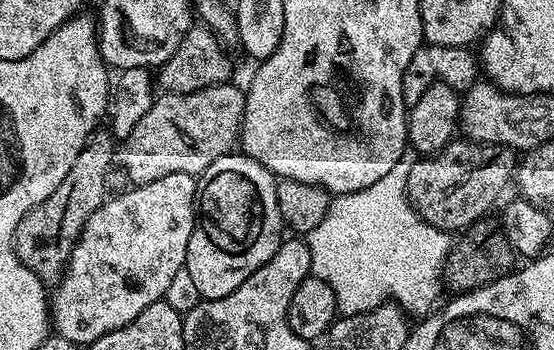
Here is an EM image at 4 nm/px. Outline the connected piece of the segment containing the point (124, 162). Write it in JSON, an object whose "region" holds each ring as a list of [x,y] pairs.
{"region":[[[229,82],[190,94],[164,92],[157,95],[132,130],[130,140],[136,144],[124,142],[115,149],[114,160],[128,175],[127,183],[132,186],[149,184],[158,178],[166,178],[166,174],[199,177],[210,166],[210,162],[229,155],[238,138],[244,108],[244,92],[234,85]]]}

